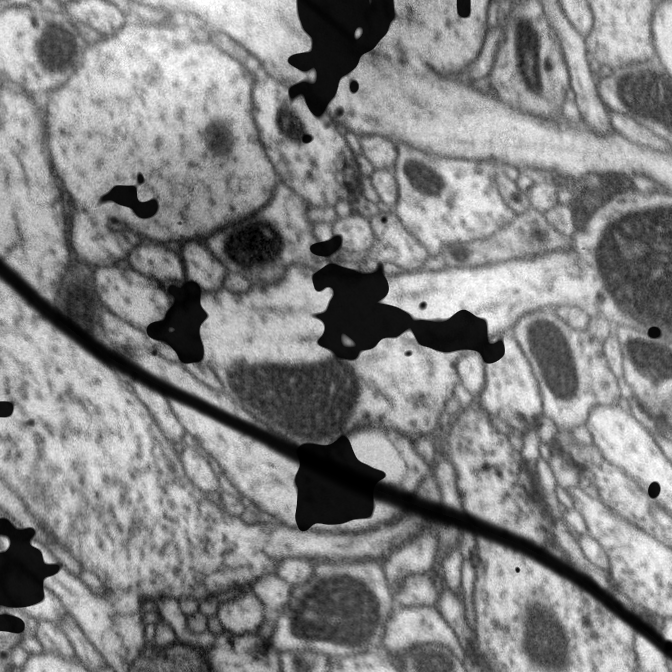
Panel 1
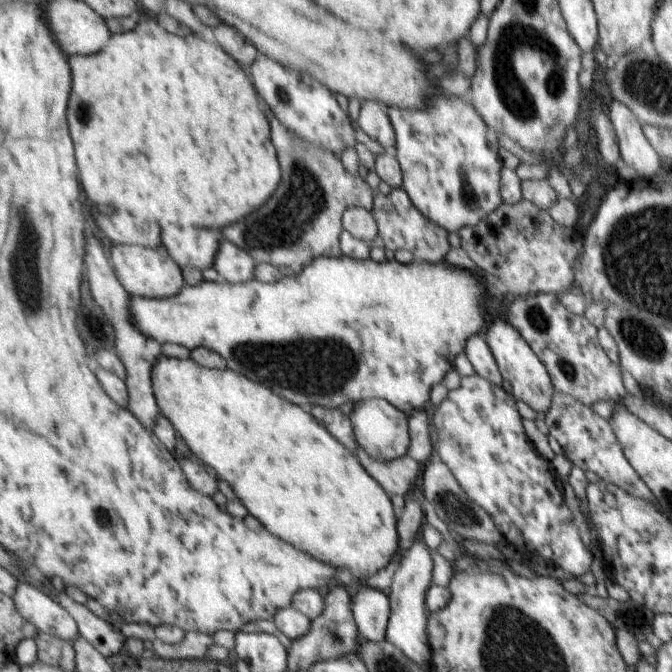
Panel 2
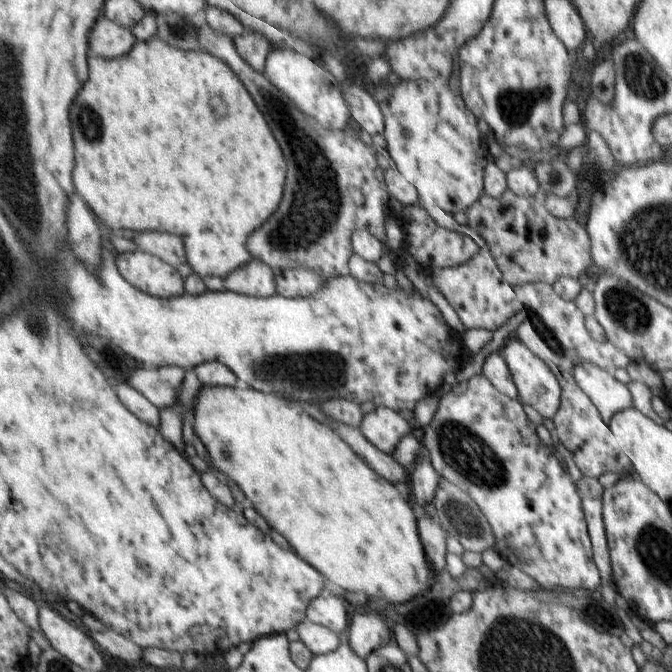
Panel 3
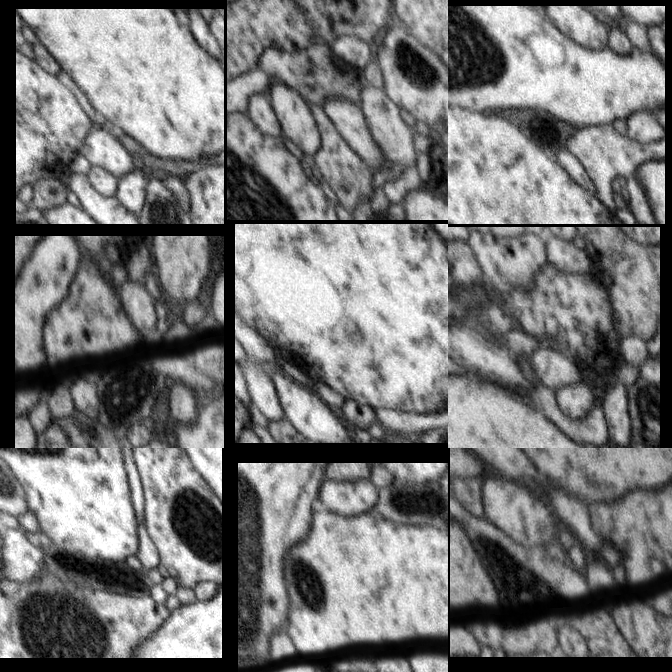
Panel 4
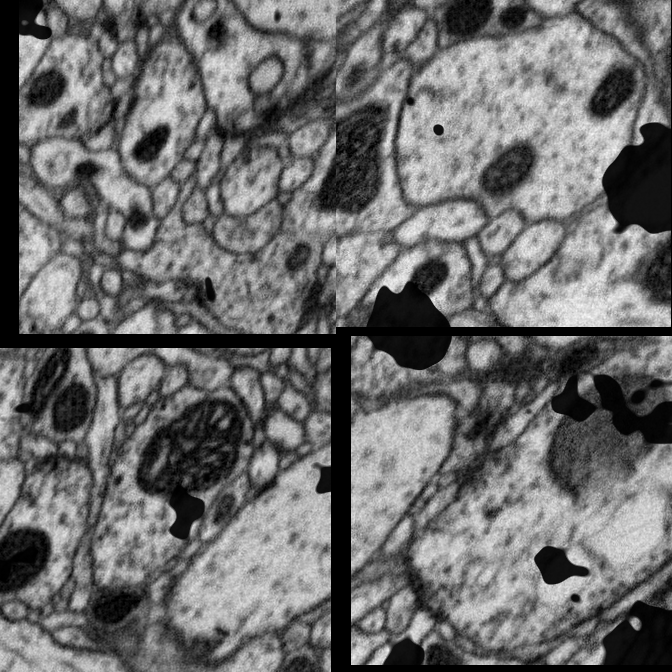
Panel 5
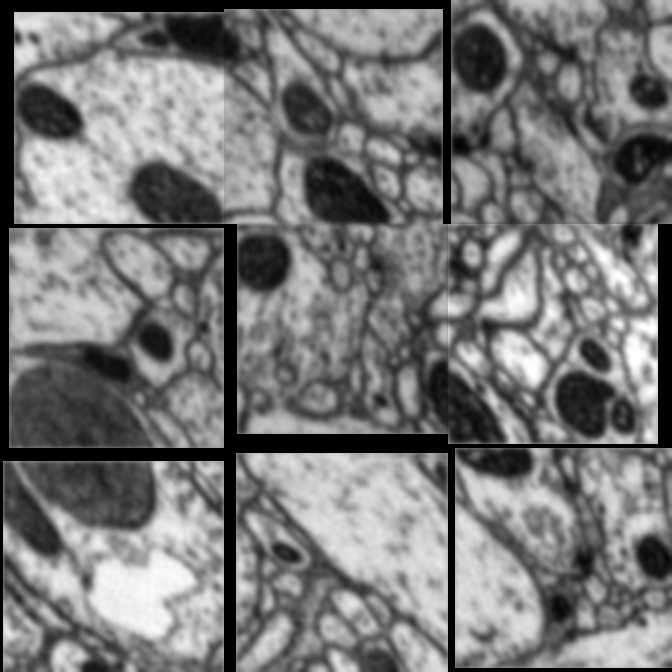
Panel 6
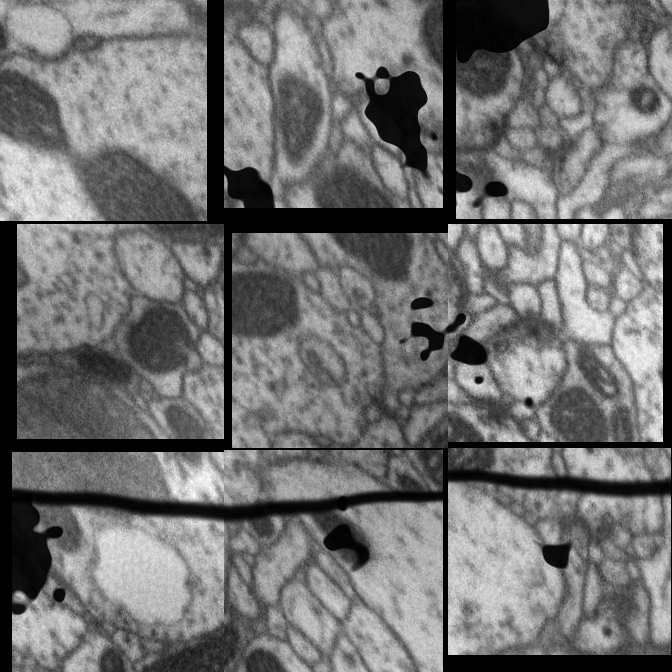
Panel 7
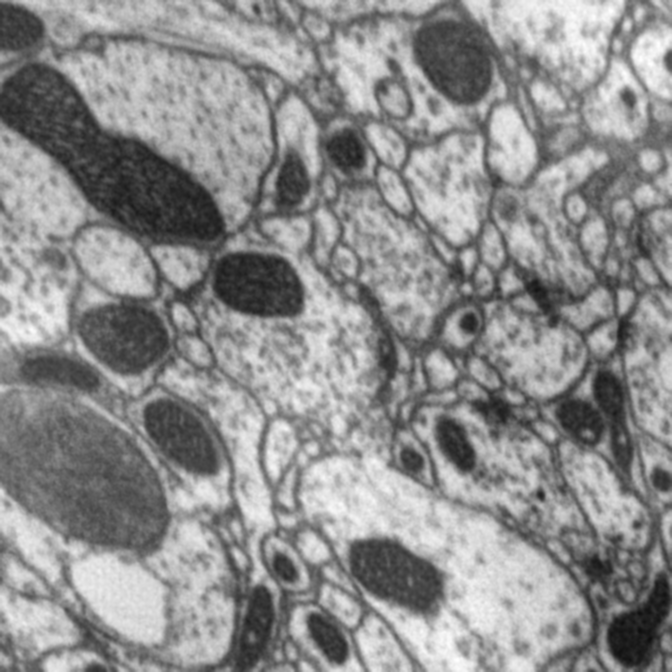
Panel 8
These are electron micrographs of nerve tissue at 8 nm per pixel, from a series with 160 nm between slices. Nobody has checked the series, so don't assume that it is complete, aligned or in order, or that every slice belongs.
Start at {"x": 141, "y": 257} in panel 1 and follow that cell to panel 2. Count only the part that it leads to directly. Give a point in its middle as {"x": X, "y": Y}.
{"x": 197, "y": 248}

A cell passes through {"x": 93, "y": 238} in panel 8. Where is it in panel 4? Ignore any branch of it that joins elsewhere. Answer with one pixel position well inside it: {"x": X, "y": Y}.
{"x": 586, "y": 28}

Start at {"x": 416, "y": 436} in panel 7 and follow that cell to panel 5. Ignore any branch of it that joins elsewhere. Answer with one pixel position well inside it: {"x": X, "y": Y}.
{"x": 263, "y": 466}

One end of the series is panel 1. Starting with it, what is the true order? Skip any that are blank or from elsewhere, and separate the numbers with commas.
1, 2, 3, 4, 5, 6, 7, 8

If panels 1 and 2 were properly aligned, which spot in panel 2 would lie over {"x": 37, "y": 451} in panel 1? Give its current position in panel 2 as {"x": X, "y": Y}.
{"x": 23, "y": 483}

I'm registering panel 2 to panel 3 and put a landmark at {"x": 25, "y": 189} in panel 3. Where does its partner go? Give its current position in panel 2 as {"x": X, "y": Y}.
{"x": 15, "y": 178}

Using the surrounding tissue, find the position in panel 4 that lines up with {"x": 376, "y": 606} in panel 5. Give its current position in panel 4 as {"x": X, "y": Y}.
{"x": 99, "y": 168}

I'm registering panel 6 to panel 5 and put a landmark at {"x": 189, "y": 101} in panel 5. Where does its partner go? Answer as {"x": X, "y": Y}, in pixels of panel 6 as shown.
{"x": 506, "y": 108}

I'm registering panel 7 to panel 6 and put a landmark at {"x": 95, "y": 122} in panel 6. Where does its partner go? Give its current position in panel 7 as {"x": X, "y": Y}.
{"x": 74, "y": 115}

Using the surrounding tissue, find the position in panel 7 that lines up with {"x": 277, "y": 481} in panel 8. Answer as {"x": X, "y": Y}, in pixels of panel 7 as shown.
{"x": 263, "y": 491}

